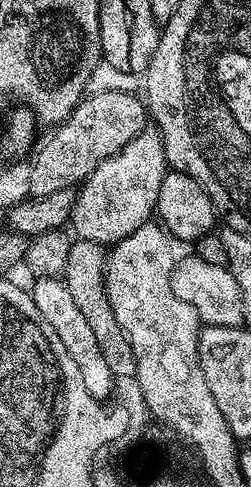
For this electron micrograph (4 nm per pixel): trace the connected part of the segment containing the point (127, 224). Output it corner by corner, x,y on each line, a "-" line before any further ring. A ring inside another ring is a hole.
147,126
142,129
140,134
136,134
136,138
132,138
132,142
128,142
128,146
124,146
114,156
101,160
96,166
96,170
92,170
90,177
82,181
77,189
75,204
72,206
68,223
73,235
80,240
94,240
103,246
110,246
123,240
125,236
134,232
141,224
147,223
155,215
160,182
164,182
167,171
168,165
162,135
157,128

